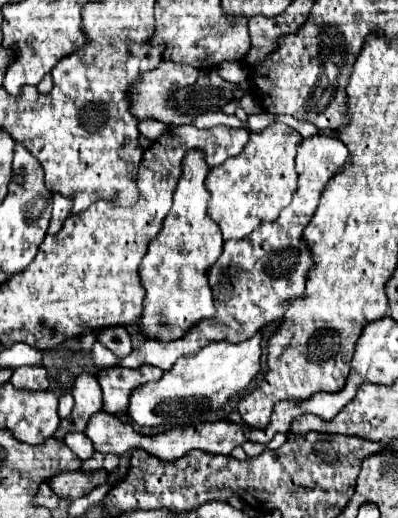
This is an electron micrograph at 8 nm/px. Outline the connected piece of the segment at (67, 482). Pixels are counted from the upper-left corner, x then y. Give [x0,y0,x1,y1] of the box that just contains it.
[50,471,96,499]

